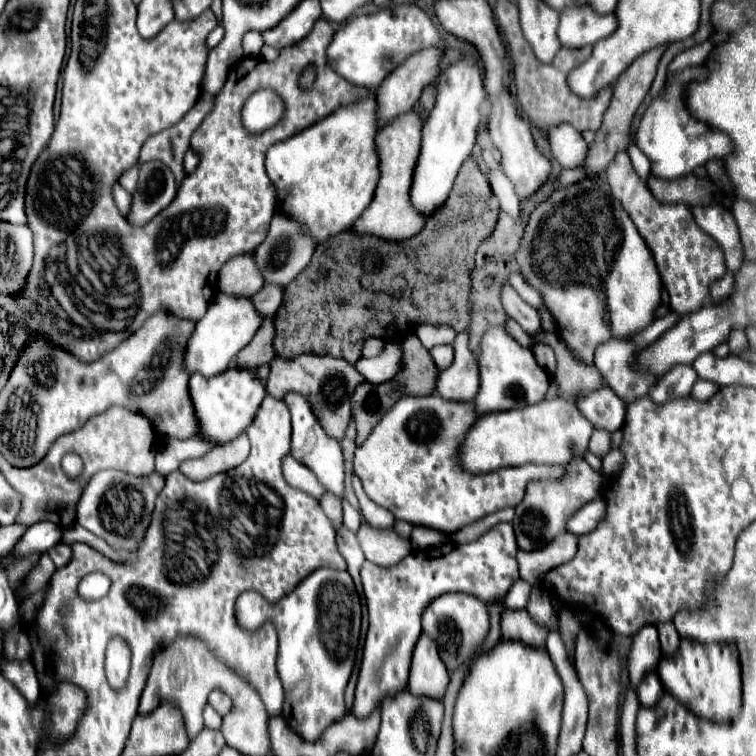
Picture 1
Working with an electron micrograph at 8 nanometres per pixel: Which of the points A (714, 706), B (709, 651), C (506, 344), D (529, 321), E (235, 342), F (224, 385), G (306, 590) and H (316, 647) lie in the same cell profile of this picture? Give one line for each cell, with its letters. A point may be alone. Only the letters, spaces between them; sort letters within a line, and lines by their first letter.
A B
C
D
E
F
G H

